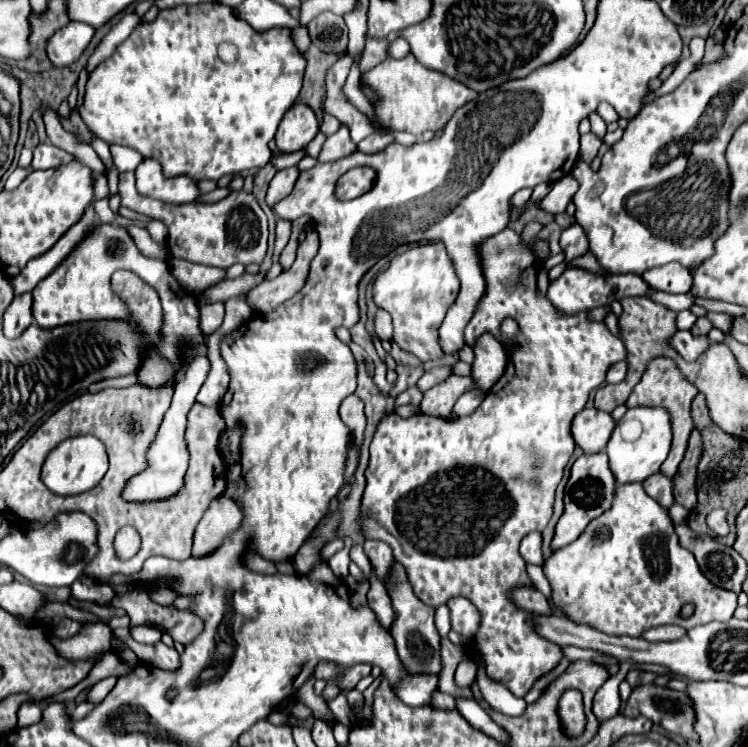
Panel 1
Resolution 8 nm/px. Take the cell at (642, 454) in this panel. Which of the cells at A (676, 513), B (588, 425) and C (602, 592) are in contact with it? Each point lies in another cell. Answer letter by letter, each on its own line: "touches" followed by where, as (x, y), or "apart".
A: apart
B: touches (609, 436)
C: touches (629, 482)

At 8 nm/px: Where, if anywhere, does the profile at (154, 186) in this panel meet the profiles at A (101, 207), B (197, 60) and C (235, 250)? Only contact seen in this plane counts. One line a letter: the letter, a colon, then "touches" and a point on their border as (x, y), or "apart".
A: apart
B: touches (170, 176)
C: touches (155, 198)

